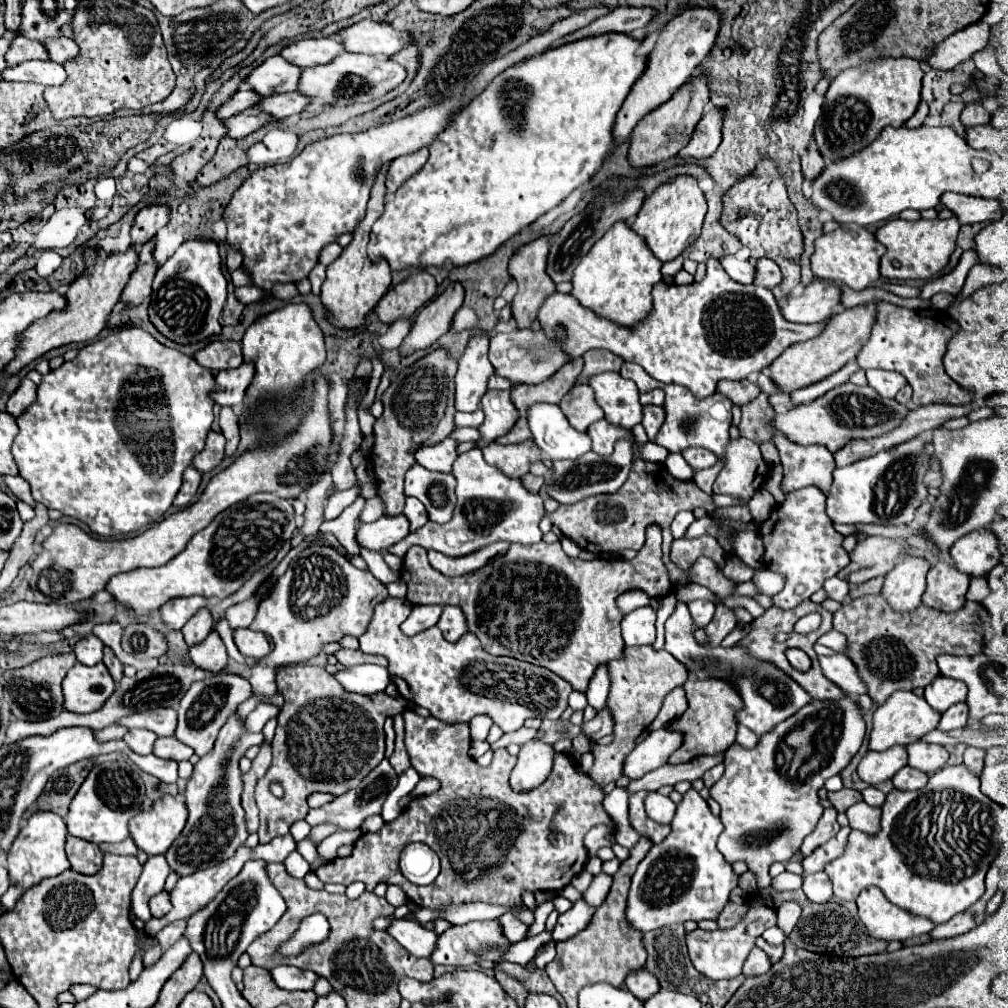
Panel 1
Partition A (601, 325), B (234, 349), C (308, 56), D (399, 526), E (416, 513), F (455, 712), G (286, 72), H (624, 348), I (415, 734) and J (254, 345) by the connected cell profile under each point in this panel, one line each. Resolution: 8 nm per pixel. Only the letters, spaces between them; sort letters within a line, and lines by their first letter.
A H
B
C
D
E
F
G
I
J

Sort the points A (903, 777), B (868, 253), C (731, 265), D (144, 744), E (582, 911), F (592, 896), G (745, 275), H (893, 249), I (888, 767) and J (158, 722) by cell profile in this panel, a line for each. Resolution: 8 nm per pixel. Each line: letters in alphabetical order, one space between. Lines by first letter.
A
B
C G
D
E
F
H
I
J

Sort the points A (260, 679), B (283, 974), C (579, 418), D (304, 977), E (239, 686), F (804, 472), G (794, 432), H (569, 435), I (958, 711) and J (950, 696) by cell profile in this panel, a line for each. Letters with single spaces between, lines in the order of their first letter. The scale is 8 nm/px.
A
B D
C
E
F
G
H
I
J

